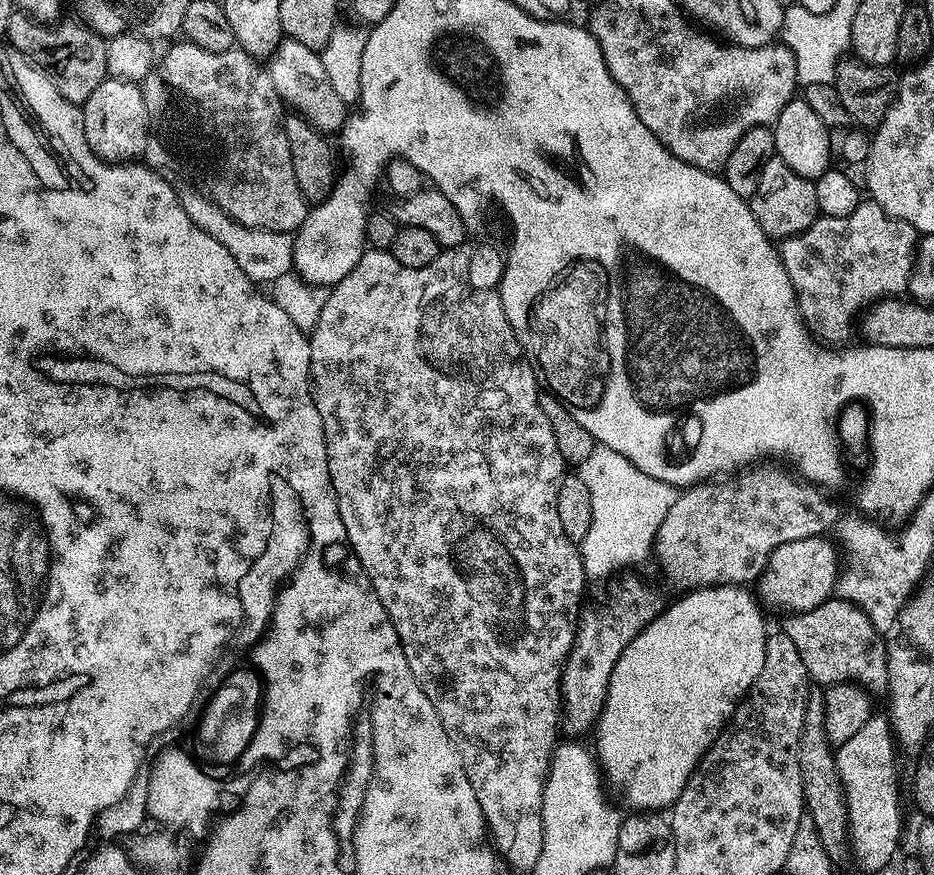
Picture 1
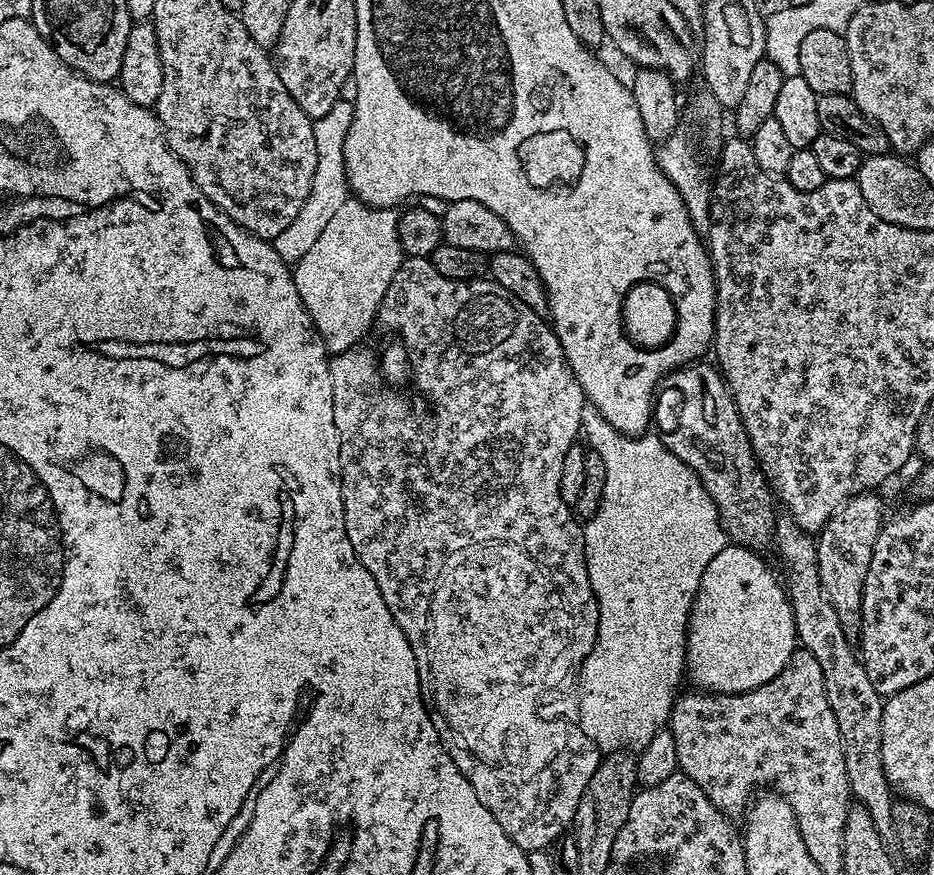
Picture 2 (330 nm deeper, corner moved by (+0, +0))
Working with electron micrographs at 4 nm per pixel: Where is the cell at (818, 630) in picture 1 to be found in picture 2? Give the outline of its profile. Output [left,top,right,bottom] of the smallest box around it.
[654,362,778,550]

